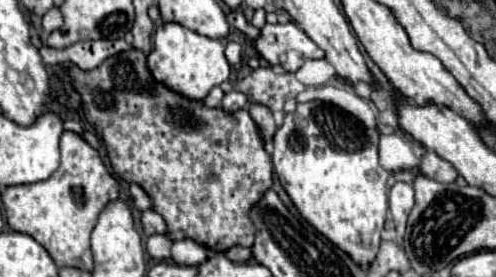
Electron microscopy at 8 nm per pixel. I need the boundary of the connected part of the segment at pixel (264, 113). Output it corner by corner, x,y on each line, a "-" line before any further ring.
250,104
248,112
250,112
252,120
256,122
258,132
260,132
260,136
262,136
264,144
268,144
268,142
274,138
274,132
276,132
276,124
274,124
272,112
270,112
266,106
262,106
262,104

